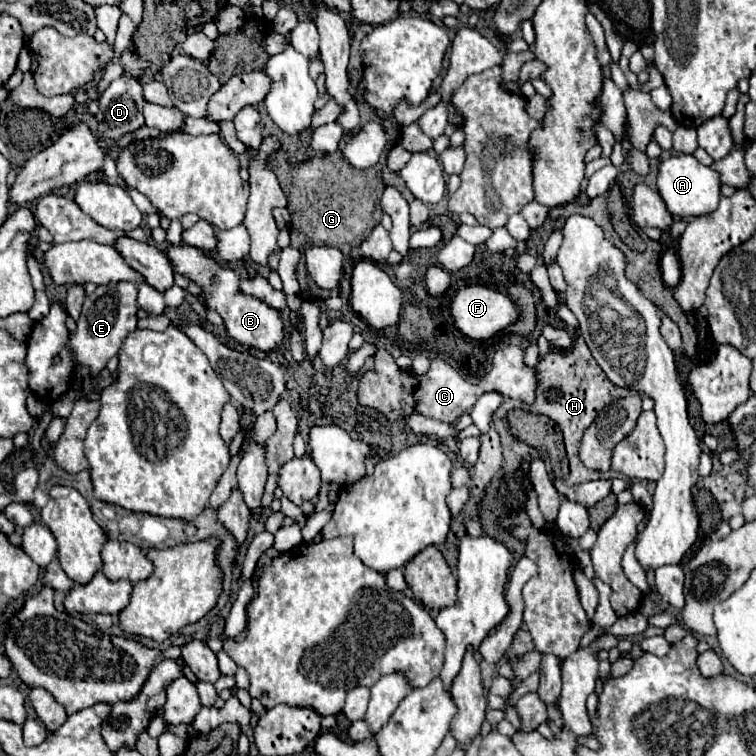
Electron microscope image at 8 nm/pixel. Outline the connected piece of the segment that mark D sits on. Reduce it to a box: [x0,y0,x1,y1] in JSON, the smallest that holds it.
[97,75,143,141]

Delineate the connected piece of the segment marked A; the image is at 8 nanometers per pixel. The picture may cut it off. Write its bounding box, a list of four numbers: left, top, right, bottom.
[657,155,719,217]

